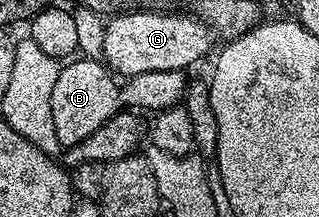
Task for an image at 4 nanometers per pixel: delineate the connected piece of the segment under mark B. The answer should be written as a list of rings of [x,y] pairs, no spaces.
[[[80,56],[67,61],[59,69],[56,83],[52,88],[52,98],[49,99],[59,147],[67,148],[82,142],[93,130],[98,130],[108,118],[124,109],[159,112],[181,105],[188,85],[186,76],[184,70],[148,71],[129,77],[123,83],[125,85],[120,87],[120,82],[99,59]]]

